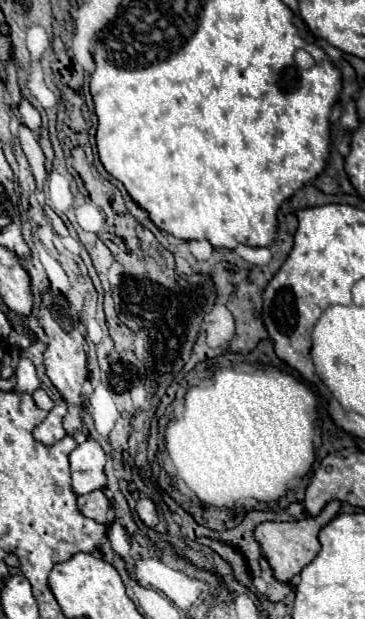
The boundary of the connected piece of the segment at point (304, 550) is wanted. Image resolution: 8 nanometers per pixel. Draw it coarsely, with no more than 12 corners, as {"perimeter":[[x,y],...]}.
{"perimeter":[[337,516],[263,522],[255,540],[275,580],[291,582],[317,556],[317,534]]}

